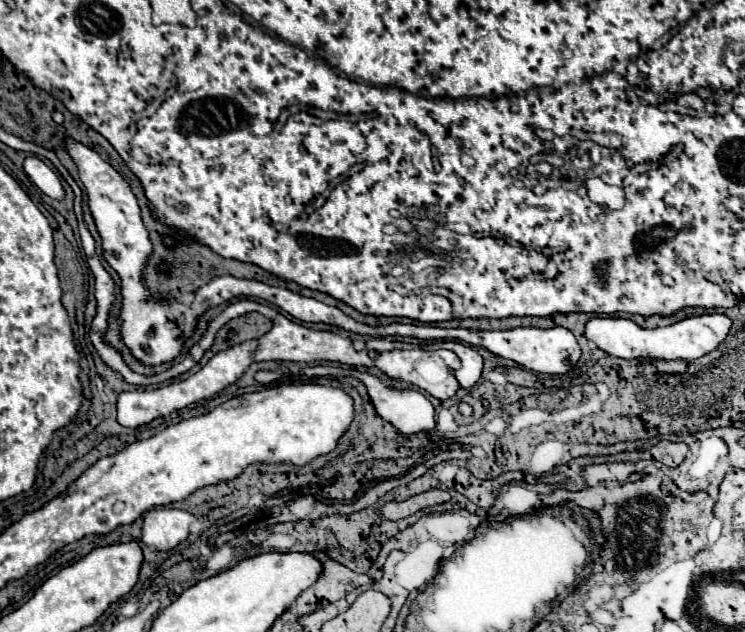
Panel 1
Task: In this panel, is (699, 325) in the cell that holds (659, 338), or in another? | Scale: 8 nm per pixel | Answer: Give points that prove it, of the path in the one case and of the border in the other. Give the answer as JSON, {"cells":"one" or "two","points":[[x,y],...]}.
{"cells":"one","points":[[679,329]]}

